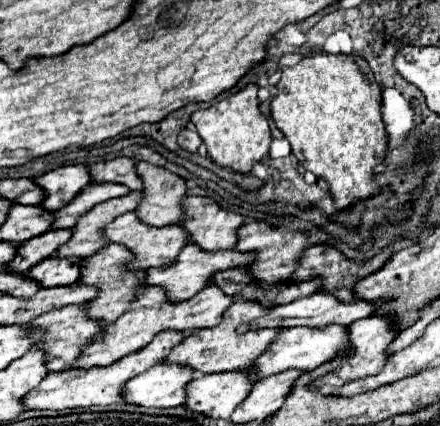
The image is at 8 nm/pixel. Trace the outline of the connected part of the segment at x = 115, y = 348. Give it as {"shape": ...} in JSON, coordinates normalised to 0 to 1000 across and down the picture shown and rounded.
{"shape":[[[473,667],[441,700],[418,704],[418,709],[400,709],[400,714],[382,709],[373,695],[373,681],[350,676],[350,671],[341,671],[336,681],[318,681],[309,690],[309,700],[314,704],[300,709],[300,718],[268,751],[245,761],[245,779],[236,779],[236,798],[218,798],[218,808],[200,808],[200,817],[191,817],[191,836],[182,836],[182,845],[173,845],[173,854],[164,854],[164,864],[200,869],[214,859],[259,854],[264,845],[282,840],[286,831],[314,826],[359,779],[373,779],[373,775],[423,779],[423,775],[491,765],[505,751],[505,732],[532,709],[527,700],[509,695],[509,685],[500,685],[500,676],[491,676],[491,667]]]}

